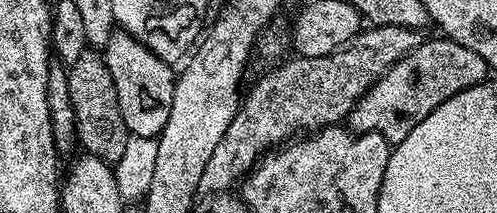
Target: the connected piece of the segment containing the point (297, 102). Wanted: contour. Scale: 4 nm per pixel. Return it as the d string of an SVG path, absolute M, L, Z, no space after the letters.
M374 25L362 28L350 44L331 55L293 55L290 61L265 74L249 94L244 94L231 127L219 139L219 147L211 151L211 159L203 167L203 179L199 179L200 192L216 195L232 190L232 185L234 188L249 174L264 154L292 142L298 135L344 122L361 96L399 59L419 48L422 40L420 29Z

